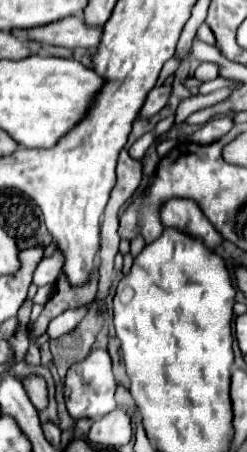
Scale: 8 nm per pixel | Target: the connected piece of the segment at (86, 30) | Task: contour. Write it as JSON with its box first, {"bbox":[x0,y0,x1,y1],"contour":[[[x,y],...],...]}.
{"bbox":[25,16,101,48],"contour":[[[67,16],[63,20],[35,26],[25,30],[29,40],[39,44],[63,46],[63,48],[95,48],[99,44],[101,28],[91,28],[83,24],[83,16]]]}

